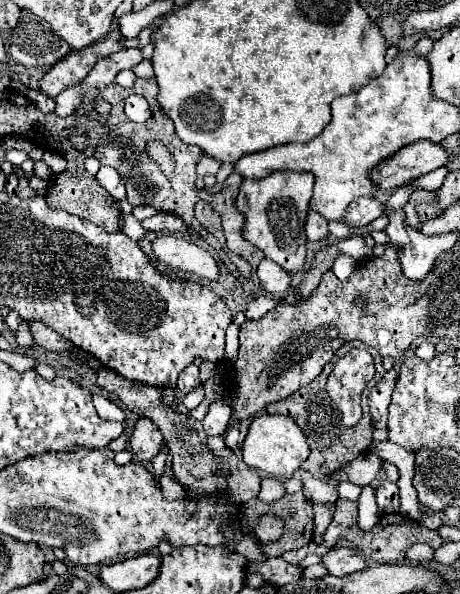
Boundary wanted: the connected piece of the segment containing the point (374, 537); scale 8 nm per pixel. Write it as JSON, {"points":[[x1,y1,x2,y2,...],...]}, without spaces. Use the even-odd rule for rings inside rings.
{"points":[[384,513,380,517,380,523,370,531,370,533,362,533,356,525,346,533,348,539,356,541,356,535,364,537,362,543,358,543,358,549,362,551,362,555,366,557,366,561,376,561,376,563,400,563,406,559,406,551,414,545,414,543,426,543,432,549,438,549,442,545,442,539,438,535,438,531,428,529,422,523,416,523,400,513]]}

